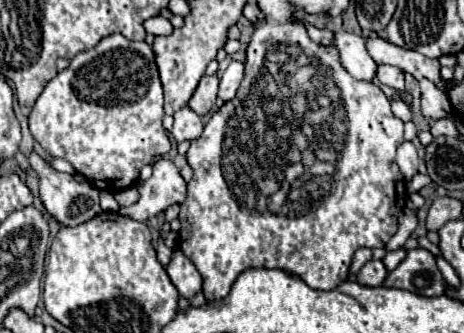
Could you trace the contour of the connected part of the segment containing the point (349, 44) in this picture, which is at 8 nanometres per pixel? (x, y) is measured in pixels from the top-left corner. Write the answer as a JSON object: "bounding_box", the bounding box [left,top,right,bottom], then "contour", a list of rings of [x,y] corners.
{"bounding_box":[335,32,377,82],"contour":[[[337,32],[335,34],[335,46],[339,48],[343,66],[349,70],[349,74],[357,80],[371,82],[377,72],[375,60],[369,56],[365,38],[359,34],[349,34],[349,32]]]}

